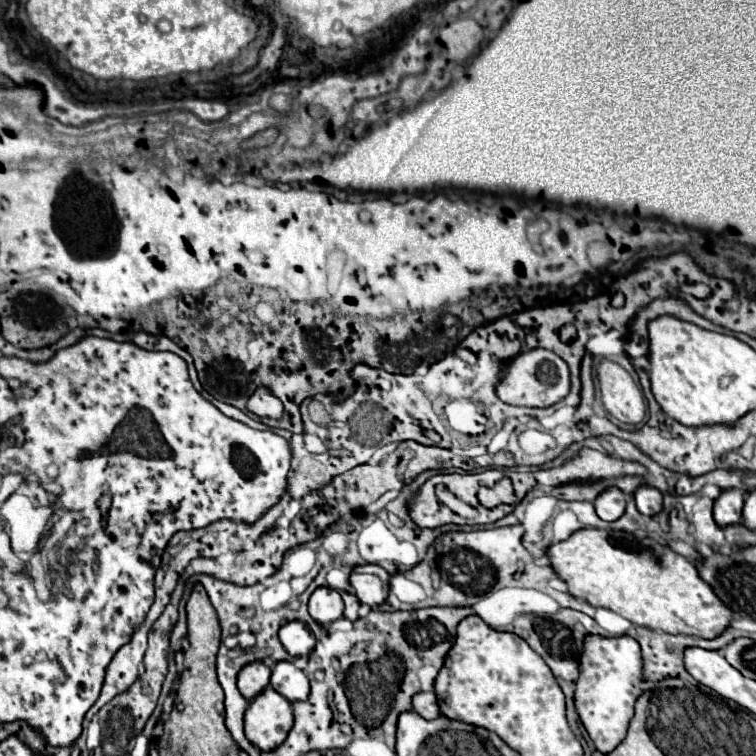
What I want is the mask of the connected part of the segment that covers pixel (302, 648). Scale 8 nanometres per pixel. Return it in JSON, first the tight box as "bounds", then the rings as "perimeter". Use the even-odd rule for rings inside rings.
{"bounds":[279,620,315,656],"perimeter":[[[291,620],[279,628],[279,640],[285,646],[285,650],[291,656],[305,656],[315,648],[315,636],[309,632],[309,628],[299,622]]]}

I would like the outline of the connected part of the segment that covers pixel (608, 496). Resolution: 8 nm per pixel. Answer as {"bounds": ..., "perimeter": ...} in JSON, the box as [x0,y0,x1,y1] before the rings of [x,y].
{"bounds":[593,486,625,522],"perimeter":[[[611,486],[605,492],[601,492],[595,498],[593,504],[595,504],[595,510],[597,510],[599,518],[603,518],[607,522],[613,522],[625,512],[625,494],[619,488]]]}

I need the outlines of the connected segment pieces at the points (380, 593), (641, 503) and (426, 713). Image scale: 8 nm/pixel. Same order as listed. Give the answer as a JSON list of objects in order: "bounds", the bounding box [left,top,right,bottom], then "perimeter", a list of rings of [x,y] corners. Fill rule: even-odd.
[{"bounds":[351,564,389,606],"perimeter":[[[371,564],[355,566],[351,572],[351,586],[357,594],[357,598],[369,606],[383,604],[389,592],[389,584],[385,578],[381,578]]]},{"bounds":[635,484,663,516],"perimeter":[[[641,484],[635,492],[635,504],[637,504],[637,510],[645,516],[655,516],[663,510],[663,492],[659,492],[657,488],[653,486],[647,486],[647,484]]]},{"bounds":[413,692,439,720],"perimeter":[[[417,692],[413,698],[413,710],[423,716],[425,720],[433,720],[439,716],[439,706],[437,706],[437,698],[433,692]]]}]

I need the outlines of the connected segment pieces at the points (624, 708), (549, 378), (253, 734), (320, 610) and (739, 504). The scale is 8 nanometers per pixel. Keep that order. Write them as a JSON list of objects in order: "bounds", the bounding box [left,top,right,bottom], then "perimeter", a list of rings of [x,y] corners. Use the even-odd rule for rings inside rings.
[{"bounds":[575,634,643,754],"perimeter":[[[587,634],[583,652],[579,656],[579,678],[575,680],[575,712],[587,728],[595,748],[609,754],[619,746],[627,734],[629,722],[635,716],[635,702],[641,694],[643,682],[643,656],[641,646],[631,636],[605,638],[599,634]]]},{"bounds":[495,348,569,406],"perimeter":[[[535,348],[529,352],[521,352],[515,358],[511,358],[503,366],[503,376],[499,378],[495,392],[497,396],[513,406],[551,406],[559,400],[563,400],[569,392],[569,368],[567,364],[551,350],[545,348]]]},{"bounds":[245,686,293,750],"perimeter":[[[267,686],[245,710],[245,736],[259,750],[273,750],[285,742],[293,726],[291,702]]]},{"bounds":[309,586,343,624],"perimeter":[[[319,586],[311,598],[309,598],[309,614],[319,622],[319,624],[329,624],[337,618],[343,616],[343,600],[341,594],[333,588]]]},{"bounds":[713,488,743,526],"perimeter":[[[729,488],[723,490],[721,496],[715,500],[713,506],[713,518],[719,522],[719,526],[739,524],[741,522],[741,510],[743,510],[743,490]]]}]

